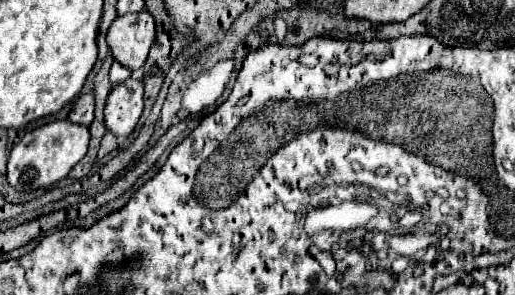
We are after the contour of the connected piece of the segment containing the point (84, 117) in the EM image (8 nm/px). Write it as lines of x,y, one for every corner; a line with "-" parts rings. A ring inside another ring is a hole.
85,93
85,95
81,95
75,101
75,105
73,105
71,113
69,113
69,121
81,123
81,125
87,125
89,127
91,121
93,121
93,109
95,109
93,93

